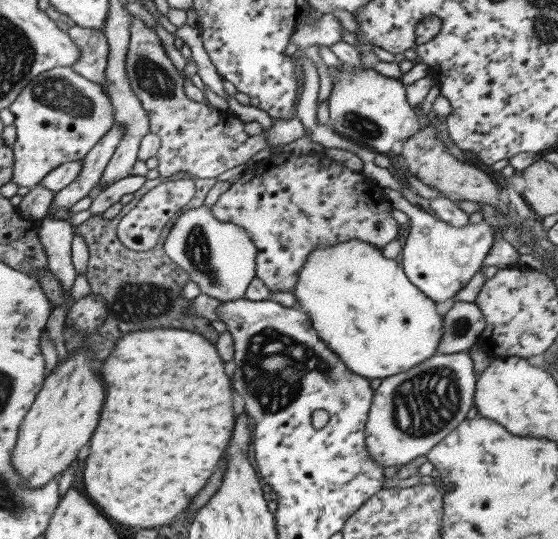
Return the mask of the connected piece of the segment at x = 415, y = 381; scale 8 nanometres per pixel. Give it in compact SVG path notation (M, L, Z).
M465 352L451 353L451 354L434 354L423 362L417 363L414 367L407 369L406 371L401 371L396 375L389 375L388 377L382 378L381 383L376 389L373 390L373 397L371 399L371 405L369 406L368 417L366 419L366 425L364 427L364 445L366 446L368 456L372 462L382 466L382 468L394 467L397 465L406 465L410 463L412 459L416 457L426 456L428 450L432 446L436 445L440 440L442 440L450 431L456 428L456 425L460 424L464 419L466 419L466 413L473 407L474 403L474 388L475 388L476 375L473 368L472 360L470 356Z

